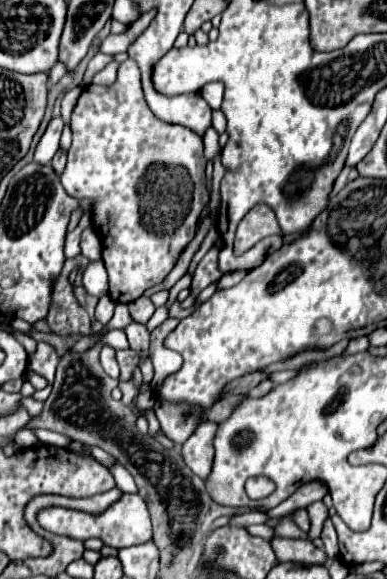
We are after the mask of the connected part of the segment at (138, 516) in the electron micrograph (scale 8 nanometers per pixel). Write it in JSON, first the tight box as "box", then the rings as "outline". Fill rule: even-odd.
{"box":[37,493,151,549],"outline":[[[123,493],[115,503],[111,503],[103,513],[87,513],[87,511],[73,511],[73,509],[65,509],[65,507],[45,507],[37,513],[37,521],[43,529],[57,533],[57,535],[65,535],[71,539],[91,539],[97,537],[101,539],[105,545],[115,547],[115,549],[123,549],[129,545],[139,545],[151,539],[151,519],[145,503],[141,501],[139,495],[131,495],[131,493]]]}

